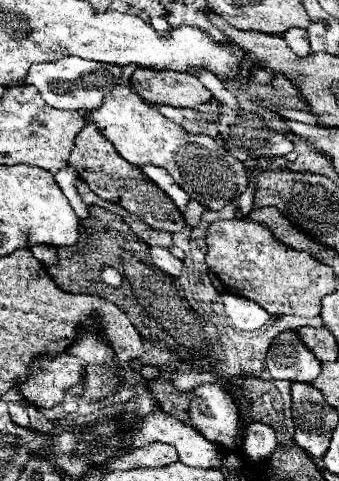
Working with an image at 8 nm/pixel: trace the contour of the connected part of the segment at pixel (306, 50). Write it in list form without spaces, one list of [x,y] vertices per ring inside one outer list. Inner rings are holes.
[[[292,28],[288,32],[282,34],[282,38],[288,42],[288,46],[298,54],[298,56],[308,56],[312,54],[310,50],[310,40],[308,40],[308,32],[302,30],[302,28]]]

